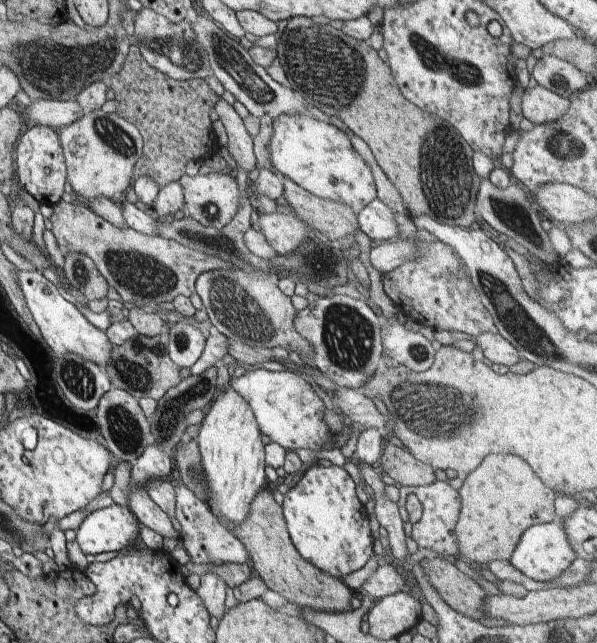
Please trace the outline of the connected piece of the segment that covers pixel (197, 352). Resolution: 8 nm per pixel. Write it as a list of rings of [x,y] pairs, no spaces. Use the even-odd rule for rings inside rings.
[[[195,321],[177,322],[169,330],[169,343],[166,349],[172,362],[179,368],[190,368],[198,362],[205,349],[206,336],[196,327]]]

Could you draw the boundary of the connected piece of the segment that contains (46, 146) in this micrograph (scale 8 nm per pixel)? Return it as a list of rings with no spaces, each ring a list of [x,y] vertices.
[[[36,124],[25,127],[15,145],[15,172],[16,186],[25,188],[41,204],[58,204],[64,194],[67,171],[57,130]]]

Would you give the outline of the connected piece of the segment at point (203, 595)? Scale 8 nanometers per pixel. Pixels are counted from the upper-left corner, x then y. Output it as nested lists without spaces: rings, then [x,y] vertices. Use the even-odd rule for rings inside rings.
[[[206,572],[200,576],[200,586],[195,590],[210,616],[222,620],[225,613],[226,583],[216,572]]]

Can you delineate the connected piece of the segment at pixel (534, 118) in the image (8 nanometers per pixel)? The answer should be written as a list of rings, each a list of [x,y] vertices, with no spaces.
[[[537,85],[525,87],[521,108],[524,117],[534,125],[541,125],[562,118],[570,108],[570,101],[570,98]]]

